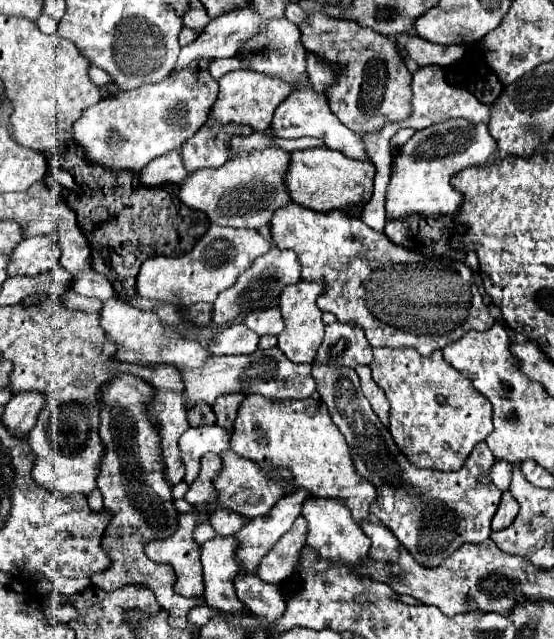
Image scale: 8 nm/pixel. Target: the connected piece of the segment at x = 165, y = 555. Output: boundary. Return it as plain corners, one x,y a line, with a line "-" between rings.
200,505
196,507
200,513
184,513
178,517
178,531
164,539
164,541
150,541
146,545
146,555
158,563
170,563
176,571
176,585
174,589
184,595
184,597
200,597
202,591
204,591
204,581
202,581
202,565
200,565
200,545
194,541
192,537
192,529
196,527
196,523
200,523
202,519
208,519
208,505

